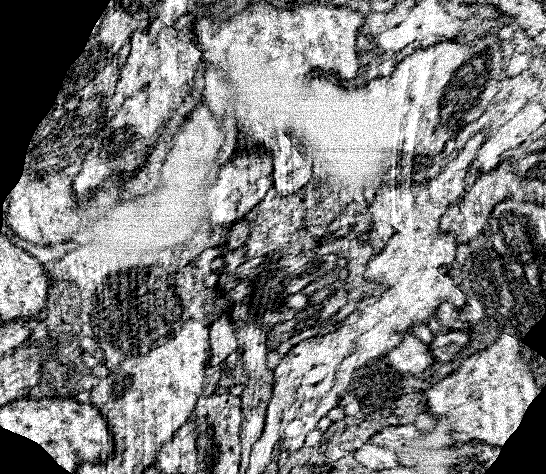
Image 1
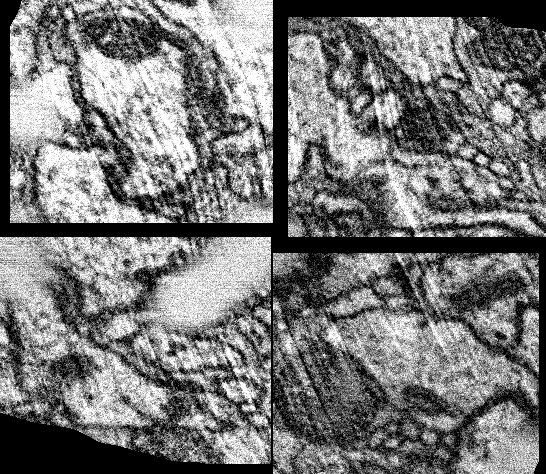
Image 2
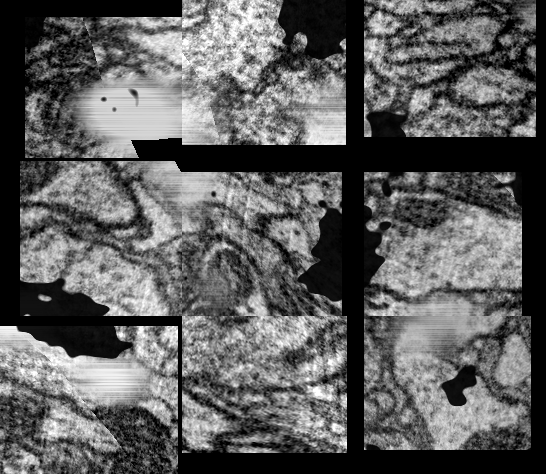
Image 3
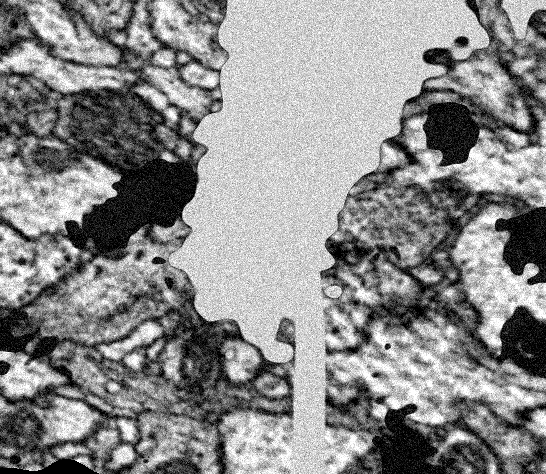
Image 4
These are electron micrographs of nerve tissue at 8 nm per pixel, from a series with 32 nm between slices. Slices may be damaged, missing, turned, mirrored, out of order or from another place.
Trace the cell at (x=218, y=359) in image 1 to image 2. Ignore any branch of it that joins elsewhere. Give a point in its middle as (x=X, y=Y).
(x=357, y=300)

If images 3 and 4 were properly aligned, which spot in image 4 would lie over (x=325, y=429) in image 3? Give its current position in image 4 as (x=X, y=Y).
(x=102, y=386)

